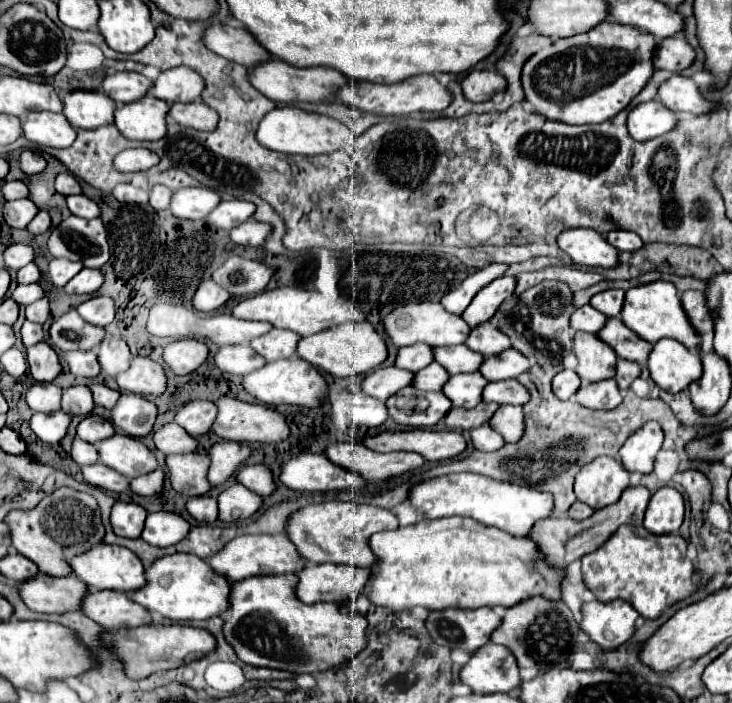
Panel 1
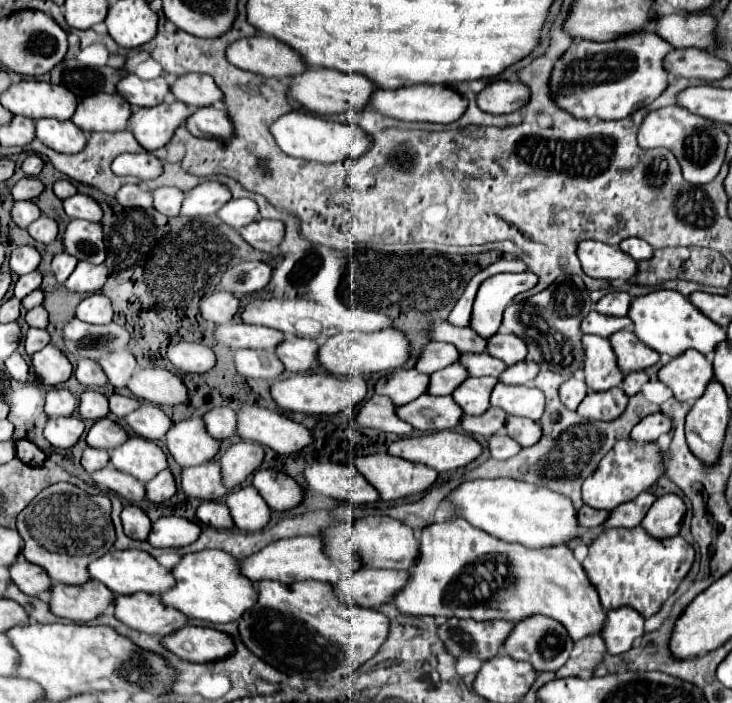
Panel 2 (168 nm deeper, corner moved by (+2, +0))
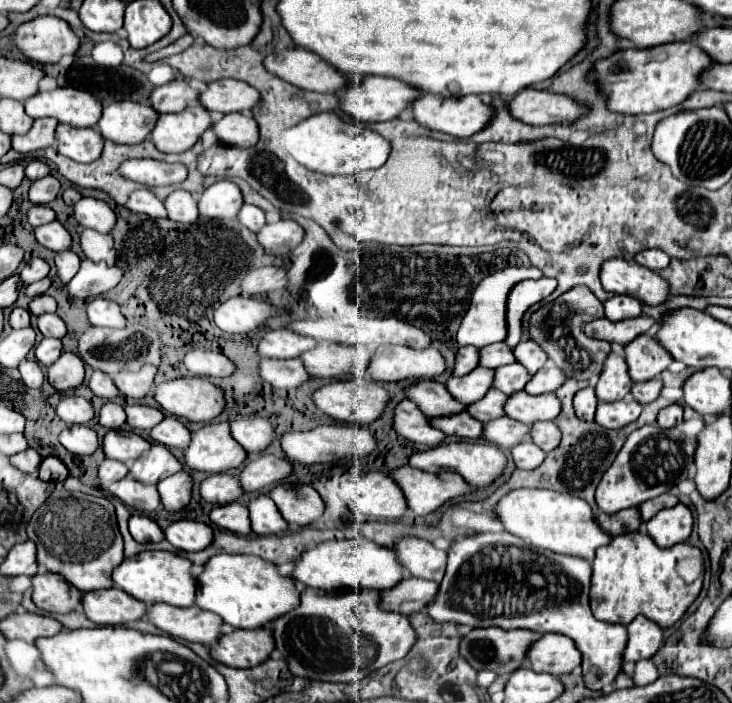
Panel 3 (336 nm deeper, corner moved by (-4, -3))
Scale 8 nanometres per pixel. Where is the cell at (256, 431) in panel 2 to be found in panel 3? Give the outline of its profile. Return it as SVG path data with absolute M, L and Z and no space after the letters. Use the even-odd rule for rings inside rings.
M321 425L311 431L287 431L279 439L285 455L297 463L329 463L333 459L341 459L347 455L365 457L375 449L375 437L363 427L349 427L349 425Z

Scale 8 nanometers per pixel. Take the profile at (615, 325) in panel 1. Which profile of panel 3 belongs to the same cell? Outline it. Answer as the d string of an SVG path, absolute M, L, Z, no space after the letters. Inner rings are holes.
M639 335L625 345L625 361L633 381L647 381L665 371L673 357L653 337Z

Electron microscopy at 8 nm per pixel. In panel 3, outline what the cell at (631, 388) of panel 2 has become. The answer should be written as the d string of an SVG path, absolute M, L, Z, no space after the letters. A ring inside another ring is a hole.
M655 377L655 379L649 379L647 383L635 383L633 389L631 389L631 395L633 395L633 399L637 403L647 405L647 403L651 403L651 401L655 401L659 397L661 387L663 387L661 379Z

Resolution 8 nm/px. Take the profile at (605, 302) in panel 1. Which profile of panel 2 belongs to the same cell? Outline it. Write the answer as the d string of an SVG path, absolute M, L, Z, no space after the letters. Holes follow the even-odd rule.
M609 292L593 308L605 316L627 316L629 306L631 306L631 296L627 292Z

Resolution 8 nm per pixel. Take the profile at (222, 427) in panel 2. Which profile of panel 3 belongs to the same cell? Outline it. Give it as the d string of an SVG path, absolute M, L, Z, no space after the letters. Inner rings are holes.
M251 415L231 421L233 439L251 455L261 453L273 439L273 427L267 419Z

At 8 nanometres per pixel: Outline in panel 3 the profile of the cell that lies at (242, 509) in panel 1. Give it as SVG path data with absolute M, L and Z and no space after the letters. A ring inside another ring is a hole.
M259 495L251 499L247 507L251 515L251 531L255 535L273 535L287 529L287 521L281 517L269 495Z

